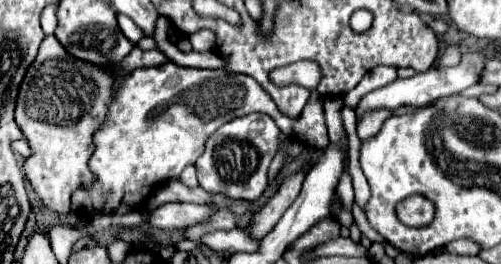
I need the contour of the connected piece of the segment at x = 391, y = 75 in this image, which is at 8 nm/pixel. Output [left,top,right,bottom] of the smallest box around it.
[343,65,397,109]

